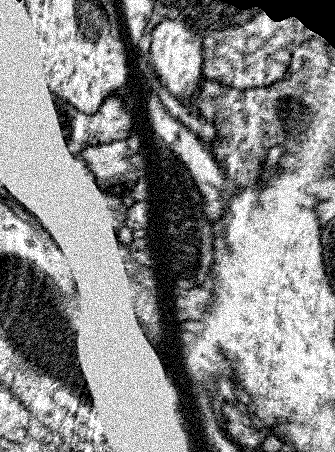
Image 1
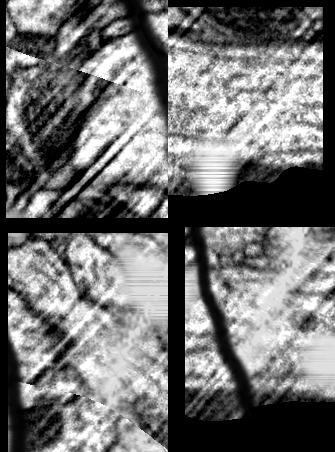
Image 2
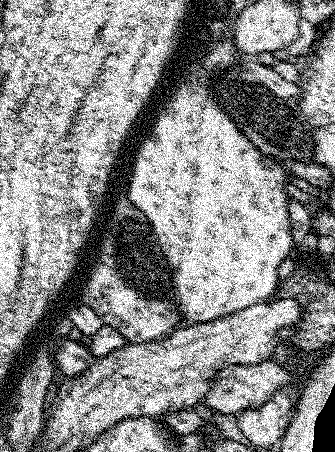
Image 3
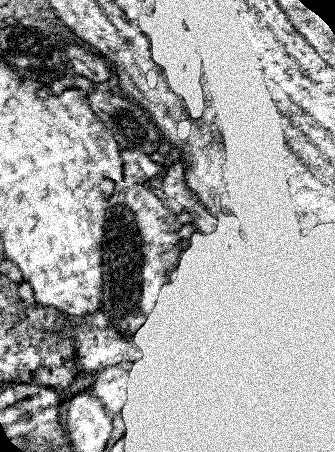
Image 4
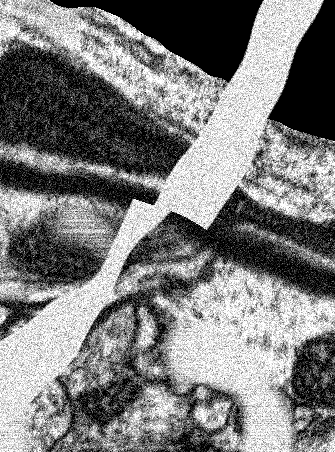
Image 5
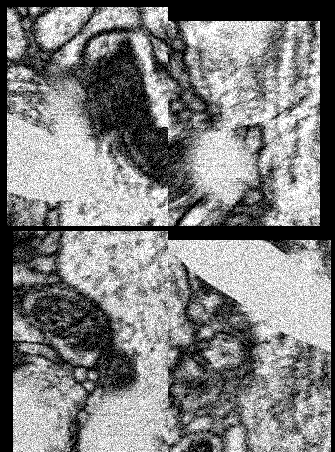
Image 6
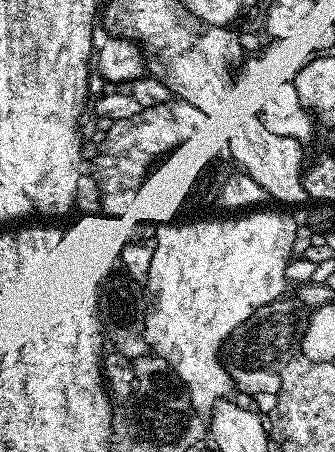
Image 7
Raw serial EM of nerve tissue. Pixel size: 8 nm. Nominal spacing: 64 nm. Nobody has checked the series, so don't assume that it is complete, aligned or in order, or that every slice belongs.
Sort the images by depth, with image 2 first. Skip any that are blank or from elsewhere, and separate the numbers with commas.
2, 3, 7, 4, 6, 1, 5

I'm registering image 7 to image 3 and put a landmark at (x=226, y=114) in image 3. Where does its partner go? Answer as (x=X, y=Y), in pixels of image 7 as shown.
(x=215, y=333)

